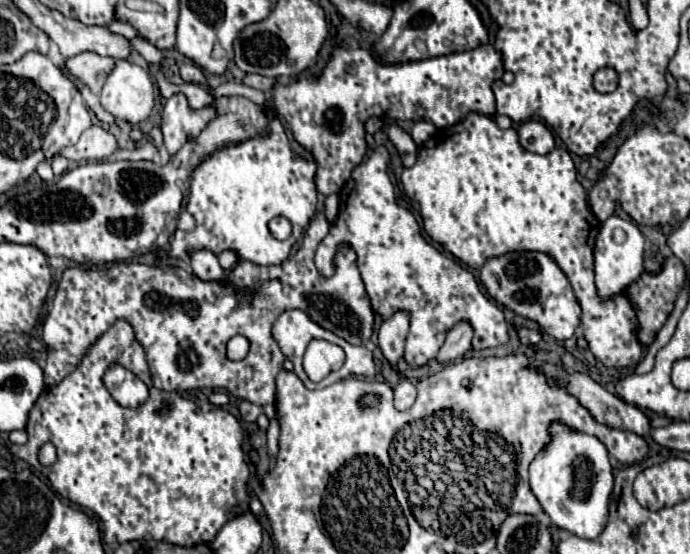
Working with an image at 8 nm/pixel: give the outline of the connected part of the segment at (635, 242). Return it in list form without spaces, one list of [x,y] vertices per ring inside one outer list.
[[[610,216],[596,238],[594,246],[594,268],[596,268],[596,286],[600,296],[610,298],[620,294],[628,284],[632,284],[642,274],[644,262],[644,236],[636,224],[626,222],[618,216]]]

